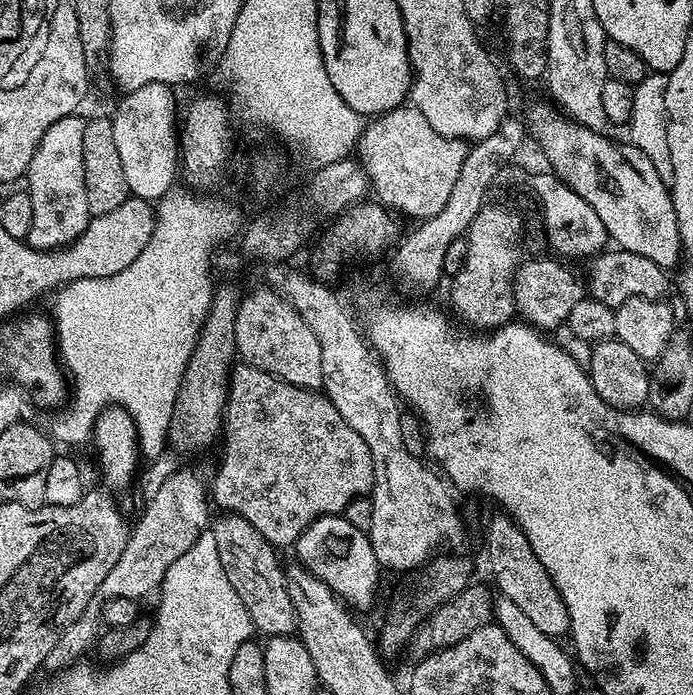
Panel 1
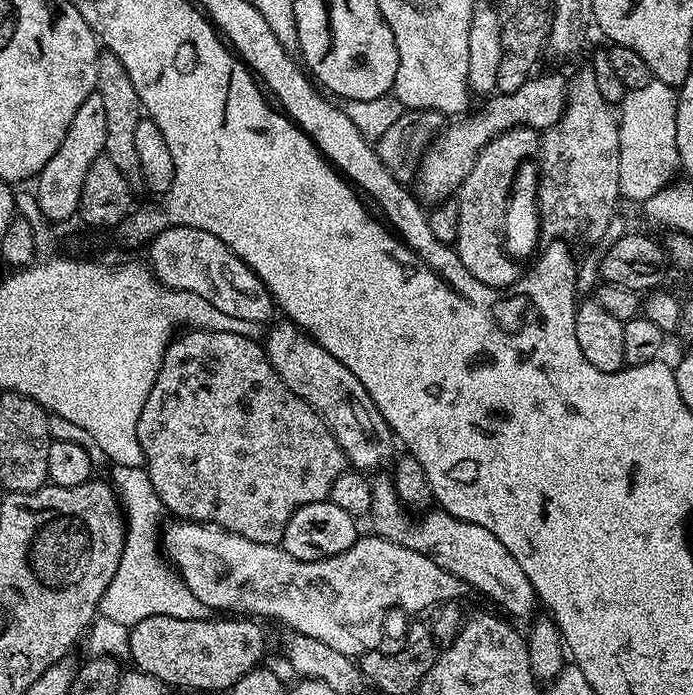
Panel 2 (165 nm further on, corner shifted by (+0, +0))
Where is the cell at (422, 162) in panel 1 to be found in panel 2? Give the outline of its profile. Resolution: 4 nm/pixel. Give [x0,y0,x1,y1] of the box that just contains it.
[414,72,568,206]

